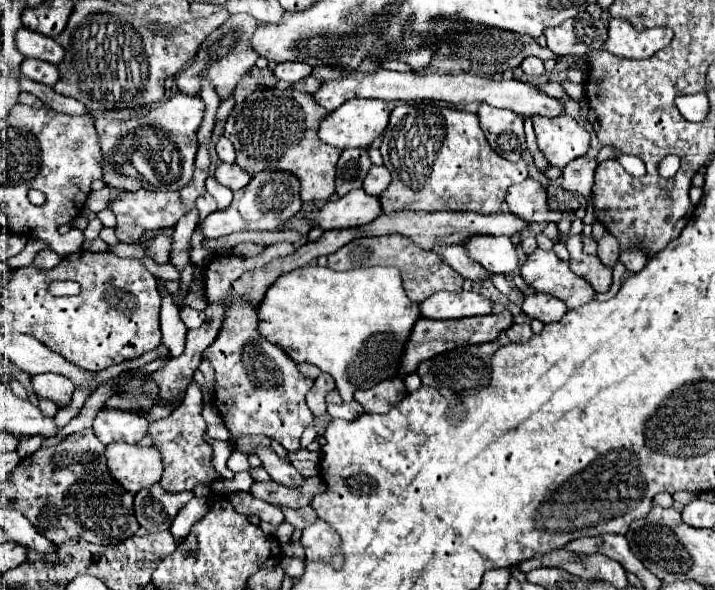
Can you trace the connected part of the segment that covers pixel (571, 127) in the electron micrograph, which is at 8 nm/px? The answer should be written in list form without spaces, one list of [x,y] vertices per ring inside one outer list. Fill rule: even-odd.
[[[568,114],[556,118],[534,116],[534,132],[538,148],[550,162],[550,166],[564,168],[568,162],[584,156],[590,146],[588,132]]]

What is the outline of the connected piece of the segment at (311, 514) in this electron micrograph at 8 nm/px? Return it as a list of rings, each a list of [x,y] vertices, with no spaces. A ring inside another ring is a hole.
[[[310,505],[306,506],[306,508],[298,508],[298,510],[284,508],[284,506],[280,506],[280,508],[282,508],[282,512],[284,512],[286,522],[292,524],[294,528],[300,528],[300,530],[309,526],[317,519],[317,514],[313,508],[310,508]]]

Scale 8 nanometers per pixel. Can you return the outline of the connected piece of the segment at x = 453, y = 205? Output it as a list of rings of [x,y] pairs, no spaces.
[[[402,104],[394,108],[390,114],[388,128],[384,130],[382,136],[380,152],[384,156],[384,166],[392,174],[390,186],[380,194],[384,212],[394,212],[394,210],[468,212],[472,210],[472,212],[492,214],[492,212],[500,212],[506,190],[528,176],[526,160],[508,162],[506,158],[498,156],[490,148],[478,124],[476,114],[464,110],[452,110],[452,108],[432,108],[432,104]]]

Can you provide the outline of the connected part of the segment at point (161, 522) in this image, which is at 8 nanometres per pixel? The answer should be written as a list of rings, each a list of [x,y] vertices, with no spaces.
[[[160,484],[144,488],[134,498],[134,514],[148,532],[168,530],[178,510],[194,498],[194,492],[164,492]]]

